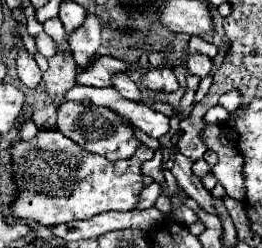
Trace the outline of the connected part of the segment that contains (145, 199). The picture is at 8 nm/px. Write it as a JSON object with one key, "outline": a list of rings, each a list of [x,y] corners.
{"outline":[[[151,183],[149,187],[145,187],[145,189],[141,191],[141,195],[139,195],[137,209],[149,209],[149,207],[155,203],[155,199],[159,197],[159,193],[161,193],[159,183]]]}

